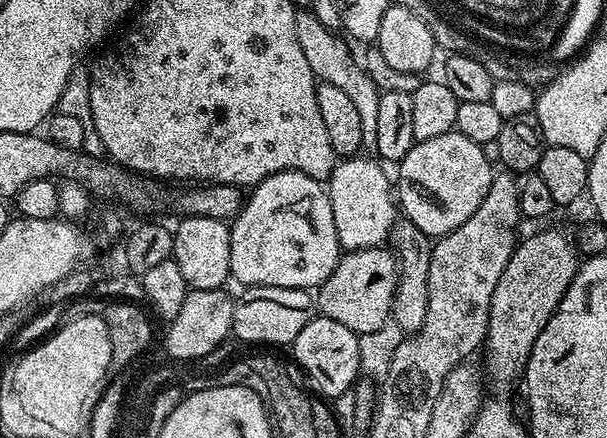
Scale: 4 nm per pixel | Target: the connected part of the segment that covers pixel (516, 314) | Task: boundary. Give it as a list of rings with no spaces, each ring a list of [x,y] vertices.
[[[557,228],[537,232],[526,240],[524,237],[514,248],[507,270],[503,270],[503,278],[499,278],[495,294],[491,294],[489,325],[483,345],[483,372],[499,395],[507,395],[513,383],[524,377],[535,338],[539,338],[563,294],[567,294],[567,286],[571,286],[578,267],[579,252],[574,237],[572,240],[564,236]]]

